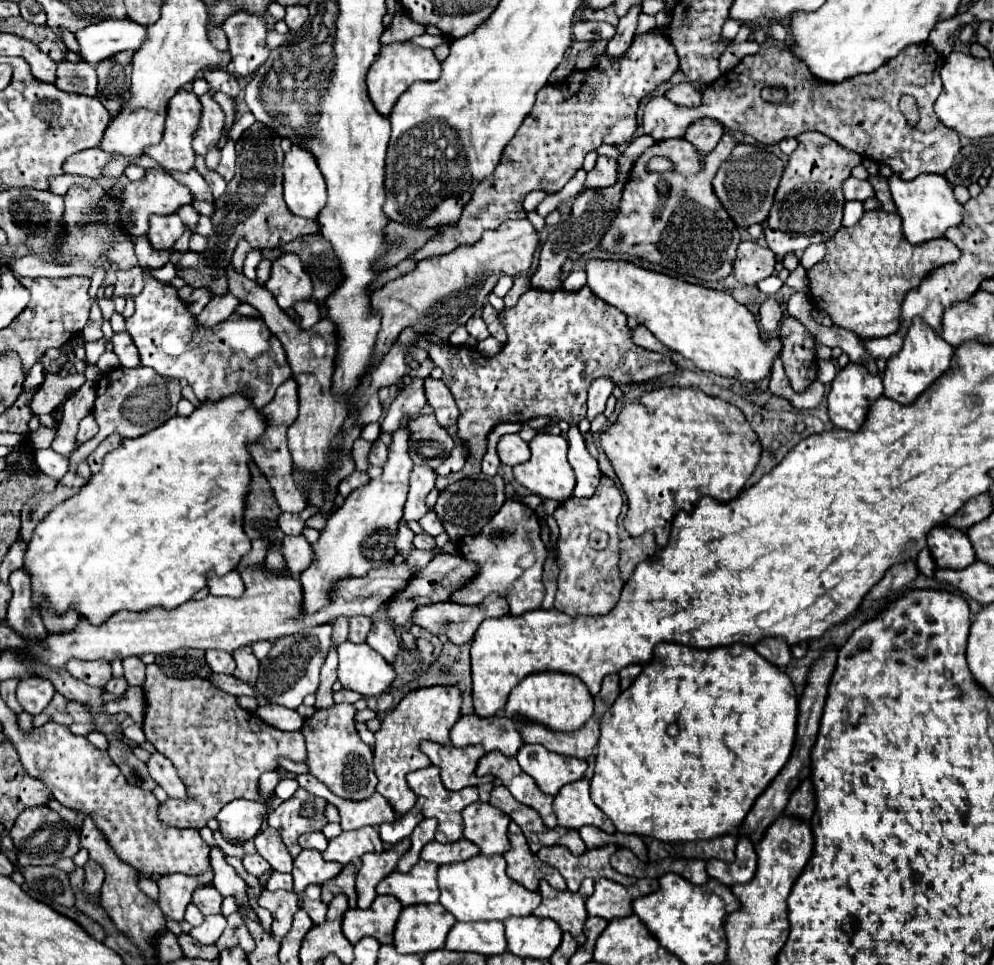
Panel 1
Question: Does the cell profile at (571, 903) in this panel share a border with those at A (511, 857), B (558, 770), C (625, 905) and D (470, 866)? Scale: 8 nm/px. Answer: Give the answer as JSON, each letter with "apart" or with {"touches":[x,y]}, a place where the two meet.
{"A":{"touches":[549,885]},"B":"apart","C":{"touches":[585,907]},"D":{"touches":[540,902]}}

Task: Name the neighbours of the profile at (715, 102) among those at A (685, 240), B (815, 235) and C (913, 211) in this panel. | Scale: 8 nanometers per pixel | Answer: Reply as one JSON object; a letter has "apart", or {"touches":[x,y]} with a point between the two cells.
{"A":{"touches":[669,138]},"B":{"touches":[834,140]},"C":{"touches":[918,175]}}

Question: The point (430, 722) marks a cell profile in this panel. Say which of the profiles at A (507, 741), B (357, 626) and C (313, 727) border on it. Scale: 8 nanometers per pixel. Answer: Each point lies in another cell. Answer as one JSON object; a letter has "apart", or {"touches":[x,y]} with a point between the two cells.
{"A":{"touches":[451,729]},"B":"apart","C":{"touches":[374,771]}}

